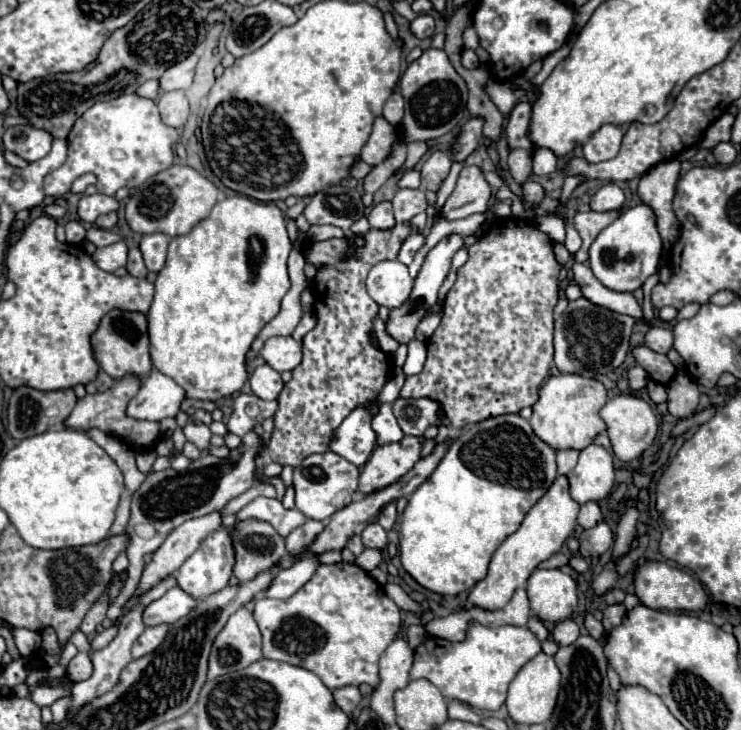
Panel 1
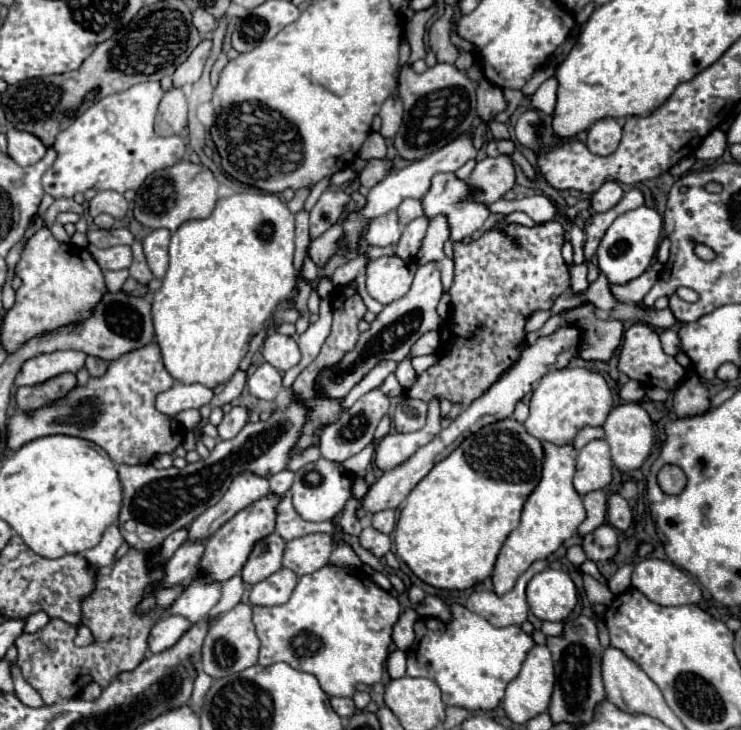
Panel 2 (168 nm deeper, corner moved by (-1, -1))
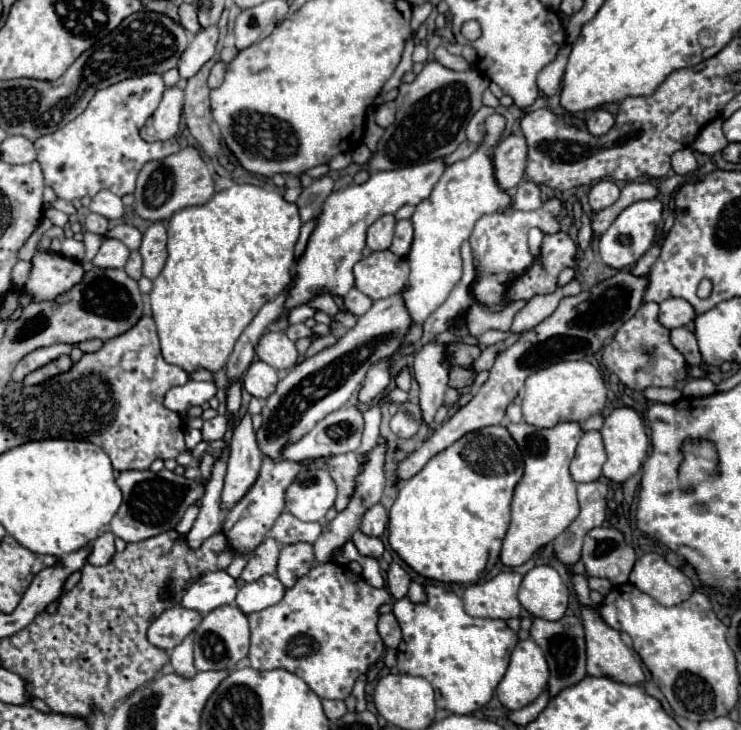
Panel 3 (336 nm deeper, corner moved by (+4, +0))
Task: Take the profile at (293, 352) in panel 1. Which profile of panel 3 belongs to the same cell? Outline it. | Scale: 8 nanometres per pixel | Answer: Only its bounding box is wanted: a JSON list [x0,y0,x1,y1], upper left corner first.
[256,333,298,369]

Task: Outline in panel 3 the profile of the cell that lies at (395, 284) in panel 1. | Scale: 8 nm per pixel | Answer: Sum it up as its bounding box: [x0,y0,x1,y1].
[354,251,408,299]

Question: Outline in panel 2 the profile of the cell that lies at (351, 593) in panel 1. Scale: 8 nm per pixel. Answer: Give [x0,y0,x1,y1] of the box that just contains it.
[253,564,401,696]

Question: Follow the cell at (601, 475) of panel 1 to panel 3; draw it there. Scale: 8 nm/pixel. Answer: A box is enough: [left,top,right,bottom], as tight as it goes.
[570,431,606,483]

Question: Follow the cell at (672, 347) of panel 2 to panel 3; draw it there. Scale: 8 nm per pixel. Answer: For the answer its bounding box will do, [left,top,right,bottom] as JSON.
[670,327,702,365]

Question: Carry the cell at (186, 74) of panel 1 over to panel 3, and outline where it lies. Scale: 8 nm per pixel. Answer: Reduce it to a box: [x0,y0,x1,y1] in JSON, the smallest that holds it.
[180,27,218,79]

